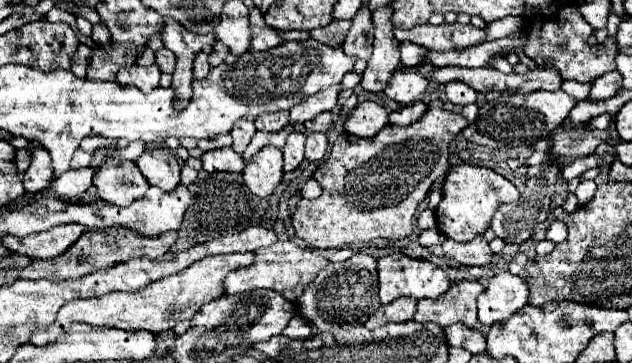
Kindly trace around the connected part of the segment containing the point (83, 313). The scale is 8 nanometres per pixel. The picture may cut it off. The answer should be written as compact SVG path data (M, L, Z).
M253 253L215 255L211 259L201 259L199 263L193 263L191 267L187 267L185 271L175 273L167 279L155 281L155 283L151 283L145 289L139 289L135 293L107 293L107 295L93 297L93 299L71 301L59 311L53 325L49 325L47 329L35 329L29 343L47 345L47 343L55 341L63 331L67 331L67 327L75 321L89 323L89 325L95 325L95 327L123 329L123 331L149 331L153 335L157 335L161 331L169 331L179 321L191 319L201 309L201 305L221 297L225 293L221 283L227 277L227 273L235 271L239 267L251 265L253 259L255 259Z

